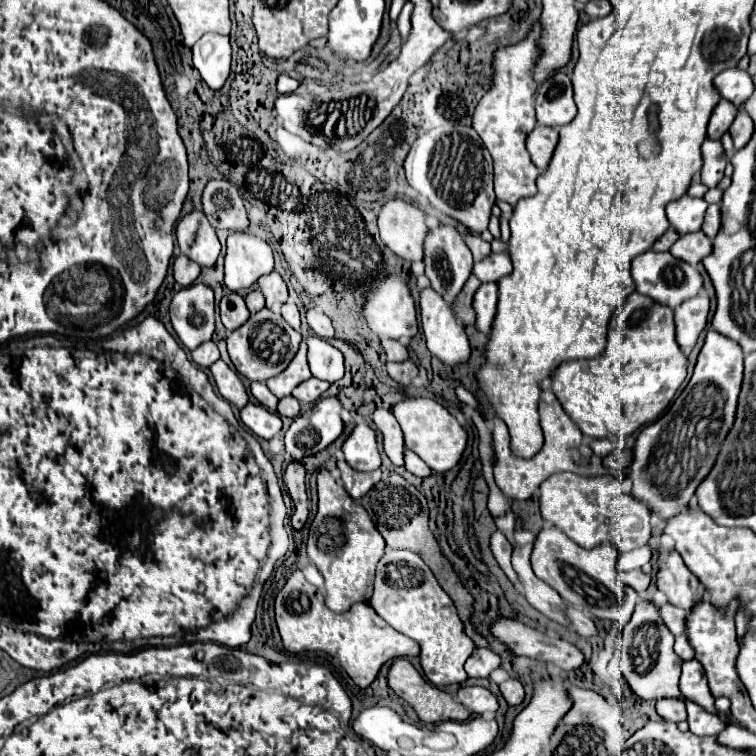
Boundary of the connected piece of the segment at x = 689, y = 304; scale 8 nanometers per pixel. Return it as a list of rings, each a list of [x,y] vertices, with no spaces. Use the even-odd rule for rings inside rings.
[[[696,295],[692,299],[686,299],[680,303],[680,307],[674,309],[674,323],[676,323],[676,341],[688,355],[694,347],[698,335],[706,327],[708,321],[708,309],[710,299],[706,295]]]

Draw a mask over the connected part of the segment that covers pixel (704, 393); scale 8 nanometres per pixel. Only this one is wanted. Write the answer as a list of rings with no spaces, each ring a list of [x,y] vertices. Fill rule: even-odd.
[[[710,329],[686,389],[660,421],[640,431],[630,467],[630,479],[634,483],[632,495],[650,509],[658,509],[662,519],[680,513],[692,499],[698,483],[710,473],[720,445],[734,423],[742,369],[742,347]]]

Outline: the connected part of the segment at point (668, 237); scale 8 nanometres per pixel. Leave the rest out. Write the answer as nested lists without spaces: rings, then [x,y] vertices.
[[[670,227],[670,229],[652,245],[652,249],[654,249],[654,251],[668,251],[676,239],[678,239],[678,233]]]

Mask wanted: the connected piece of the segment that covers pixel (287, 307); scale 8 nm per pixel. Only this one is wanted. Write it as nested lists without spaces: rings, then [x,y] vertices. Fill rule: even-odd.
[[[290,301],[284,303],[282,306],[282,317],[284,317],[294,329],[296,329],[296,327],[300,329],[300,312],[294,303],[290,303]]]

